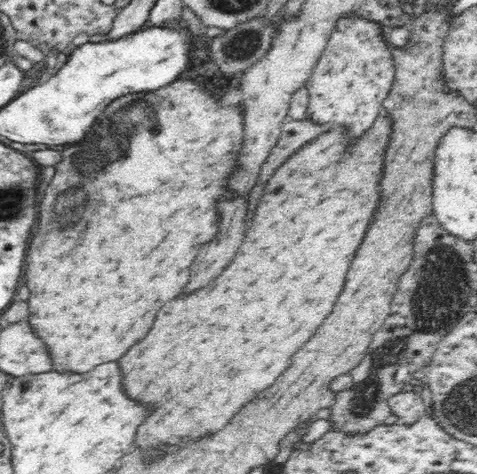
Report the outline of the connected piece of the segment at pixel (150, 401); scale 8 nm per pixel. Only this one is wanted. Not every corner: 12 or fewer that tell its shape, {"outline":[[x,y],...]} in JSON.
{"outline":[[390,118],[266,182],[226,270],[120,360],[164,457],[218,432],[332,312]]}

